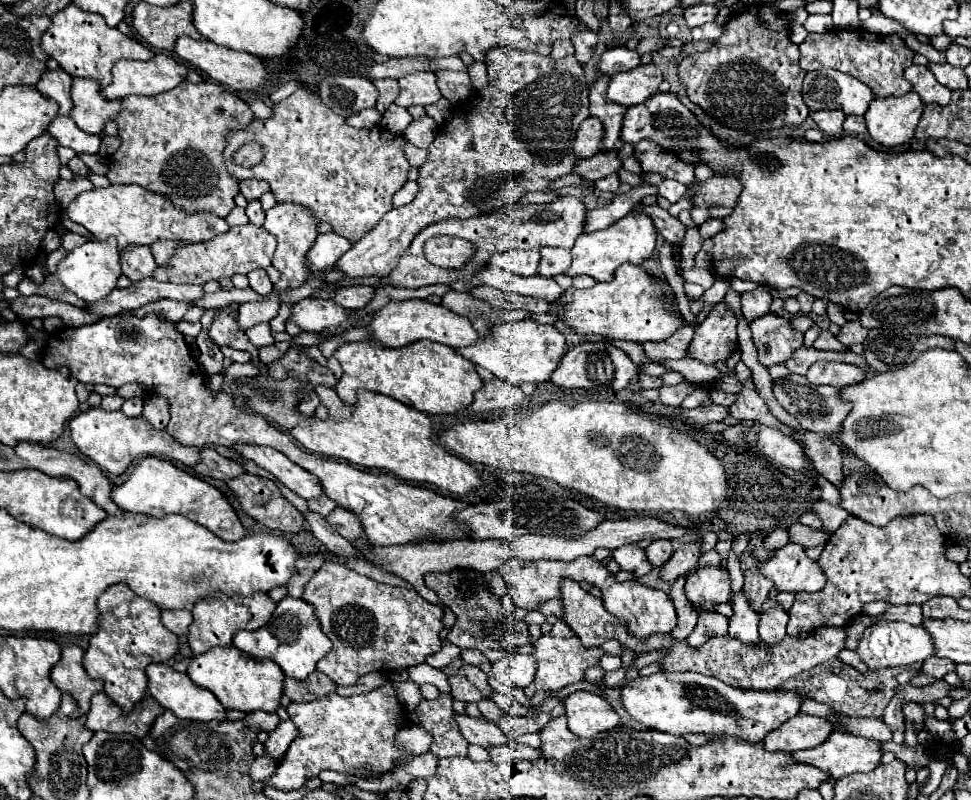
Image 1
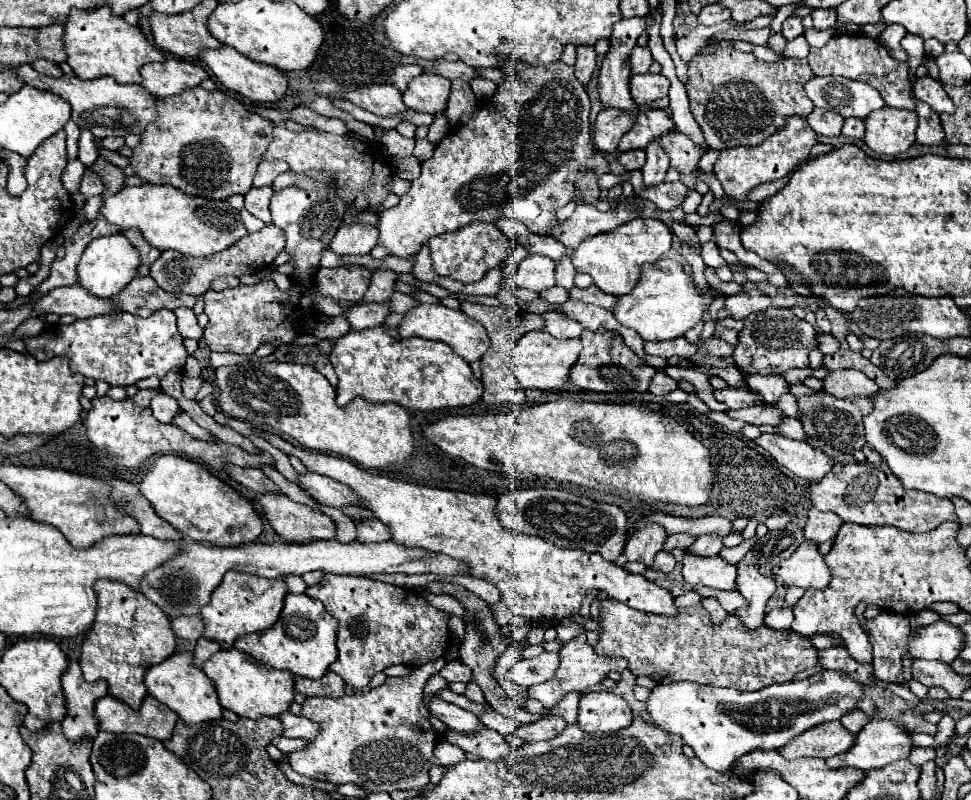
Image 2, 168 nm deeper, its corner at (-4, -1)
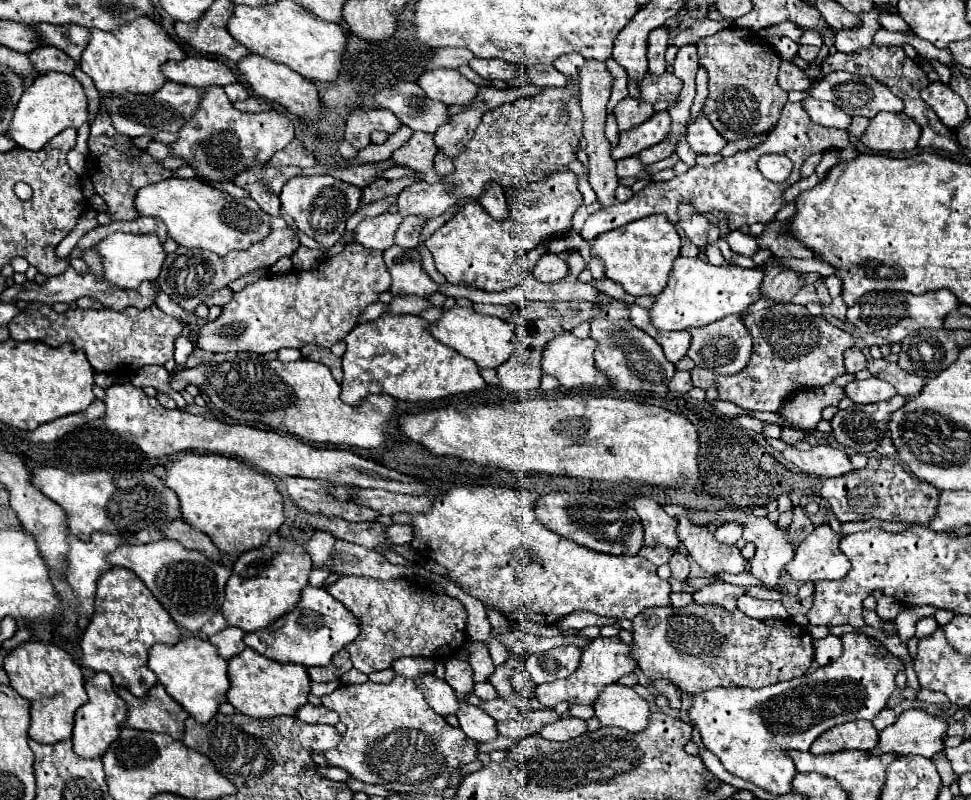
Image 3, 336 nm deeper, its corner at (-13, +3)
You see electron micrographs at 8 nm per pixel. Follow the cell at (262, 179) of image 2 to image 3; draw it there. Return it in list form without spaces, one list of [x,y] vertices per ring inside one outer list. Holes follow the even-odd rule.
[[[294,139],[288,147],[282,151],[274,153],[274,157],[268,161],[270,167],[280,167],[280,165],[296,165],[296,167],[312,167],[316,159]]]

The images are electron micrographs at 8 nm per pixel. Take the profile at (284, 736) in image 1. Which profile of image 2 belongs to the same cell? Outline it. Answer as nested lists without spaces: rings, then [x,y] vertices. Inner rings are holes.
[[[291,711],[279,715],[283,723],[283,735],[285,737],[303,737],[303,739],[313,739],[319,733],[319,725],[313,723],[311,719],[305,719],[303,715],[293,715]]]

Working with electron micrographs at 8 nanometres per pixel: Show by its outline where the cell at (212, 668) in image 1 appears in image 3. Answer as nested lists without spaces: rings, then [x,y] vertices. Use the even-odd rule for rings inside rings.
[[[250,647],[228,659],[228,679],[230,679],[228,703],[234,705],[238,713],[256,719],[296,715],[296,711],[306,703],[306,697],[310,693],[310,679],[302,665],[294,663],[280,665],[278,661],[272,661]]]

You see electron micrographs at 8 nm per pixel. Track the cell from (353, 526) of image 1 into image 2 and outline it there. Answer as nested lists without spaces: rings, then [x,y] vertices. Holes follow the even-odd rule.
[[[367,519],[357,525],[357,541],[359,543],[381,543],[391,539],[391,529],[379,519]]]

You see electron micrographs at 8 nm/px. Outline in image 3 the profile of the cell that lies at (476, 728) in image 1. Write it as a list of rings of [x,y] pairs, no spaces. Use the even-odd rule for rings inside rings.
[[[422,675],[416,679],[416,683],[422,687],[424,697],[428,701],[428,705],[442,717],[448,715],[456,715],[460,709],[460,701],[456,699],[456,691],[452,691],[452,687],[438,679],[436,675]]]

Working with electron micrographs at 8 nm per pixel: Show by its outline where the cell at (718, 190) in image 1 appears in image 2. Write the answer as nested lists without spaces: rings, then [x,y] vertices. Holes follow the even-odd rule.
[[[787,176],[778,179],[775,183],[765,183],[761,187],[755,187],[751,193],[749,193],[749,199],[751,201],[763,201],[763,199],[769,199],[773,197],[777,191],[781,191],[787,182]]]

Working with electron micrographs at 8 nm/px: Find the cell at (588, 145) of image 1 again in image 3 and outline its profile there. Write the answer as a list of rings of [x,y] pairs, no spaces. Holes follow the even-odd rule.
[[[632,97],[622,99],[616,107],[614,107],[614,117],[618,123],[620,131],[628,131],[640,123],[644,123],[646,119],[650,119],[654,113],[652,105],[646,101],[636,101]]]

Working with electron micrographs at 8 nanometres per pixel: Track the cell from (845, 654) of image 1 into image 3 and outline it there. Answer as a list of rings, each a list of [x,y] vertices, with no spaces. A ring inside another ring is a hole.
[[[828,635],[826,639],[816,641],[816,655],[814,659],[818,661],[818,665],[828,665],[832,661],[836,661],[842,655],[842,641],[836,635]]]

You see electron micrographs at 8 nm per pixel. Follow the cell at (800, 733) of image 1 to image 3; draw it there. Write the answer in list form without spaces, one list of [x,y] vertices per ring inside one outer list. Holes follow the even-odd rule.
[[[848,721],[822,733],[810,747],[810,753],[836,753],[844,749],[872,751],[878,743],[878,731],[870,721]]]

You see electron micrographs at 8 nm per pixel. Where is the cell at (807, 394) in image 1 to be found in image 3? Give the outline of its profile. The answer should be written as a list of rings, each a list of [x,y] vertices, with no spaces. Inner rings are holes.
[[[896,395],[890,401],[852,405],[850,409],[838,411],[830,421],[832,437],[850,453],[872,453],[886,433],[884,423],[890,413],[900,409],[904,401],[904,397]]]

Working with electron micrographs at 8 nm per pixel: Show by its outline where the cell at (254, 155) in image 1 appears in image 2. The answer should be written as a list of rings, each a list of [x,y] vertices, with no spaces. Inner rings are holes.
[[[191,87],[181,95],[165,97],[157,103],[157,119],[141,133],[141,143],[133,149],[131,167],[135,175],[149,183],[169,183],[185,193],[205,199],[227,199],[229,195],[245,195],[253,185],[253,175],[263,157],[263,151],[271,143],[273,123],[251,113],[241,101],[221,93],[205,91],[203,87]]]

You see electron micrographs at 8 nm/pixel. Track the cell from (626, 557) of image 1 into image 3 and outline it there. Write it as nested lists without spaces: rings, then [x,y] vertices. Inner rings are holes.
[[[634,497],[632,501],[626,501],[626,505],[632,505],[640,515],[640,521],[644,525],[644,545],[648,547],[664,545],[668,549],[678,549],[680,545],[680,539],[676,535],[678,521],[670,517],[656,501],[648,497]]]

